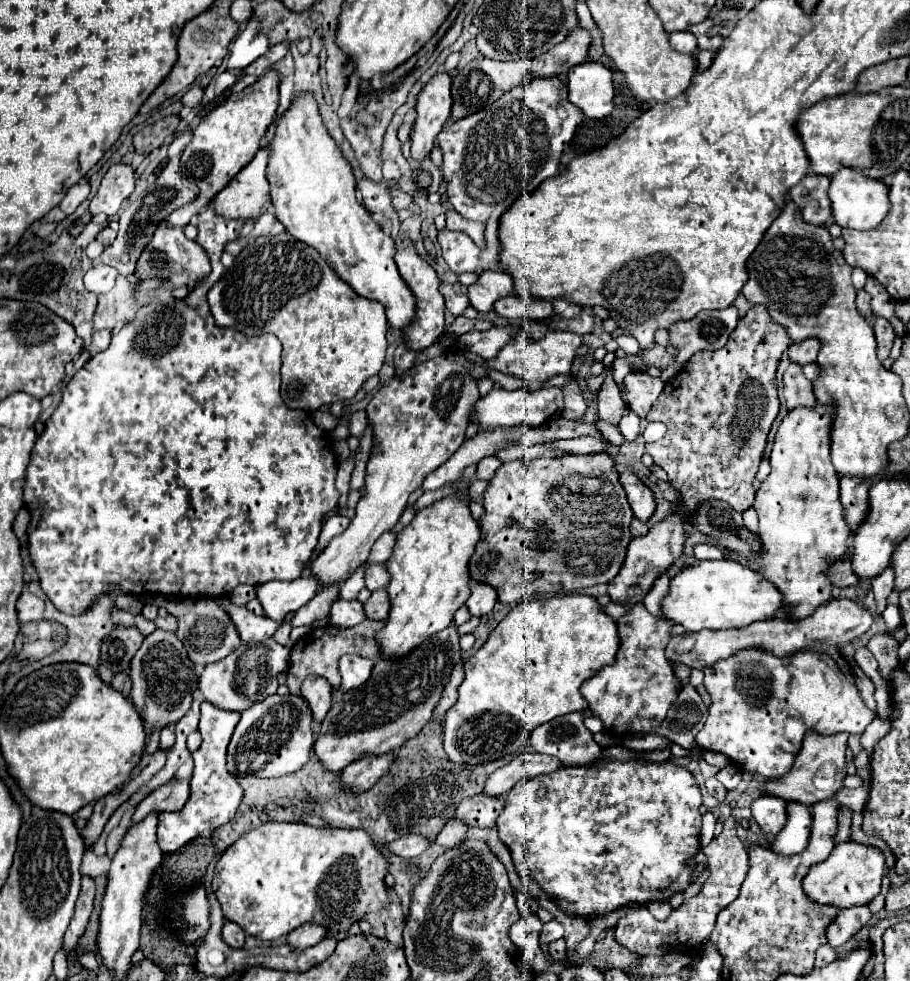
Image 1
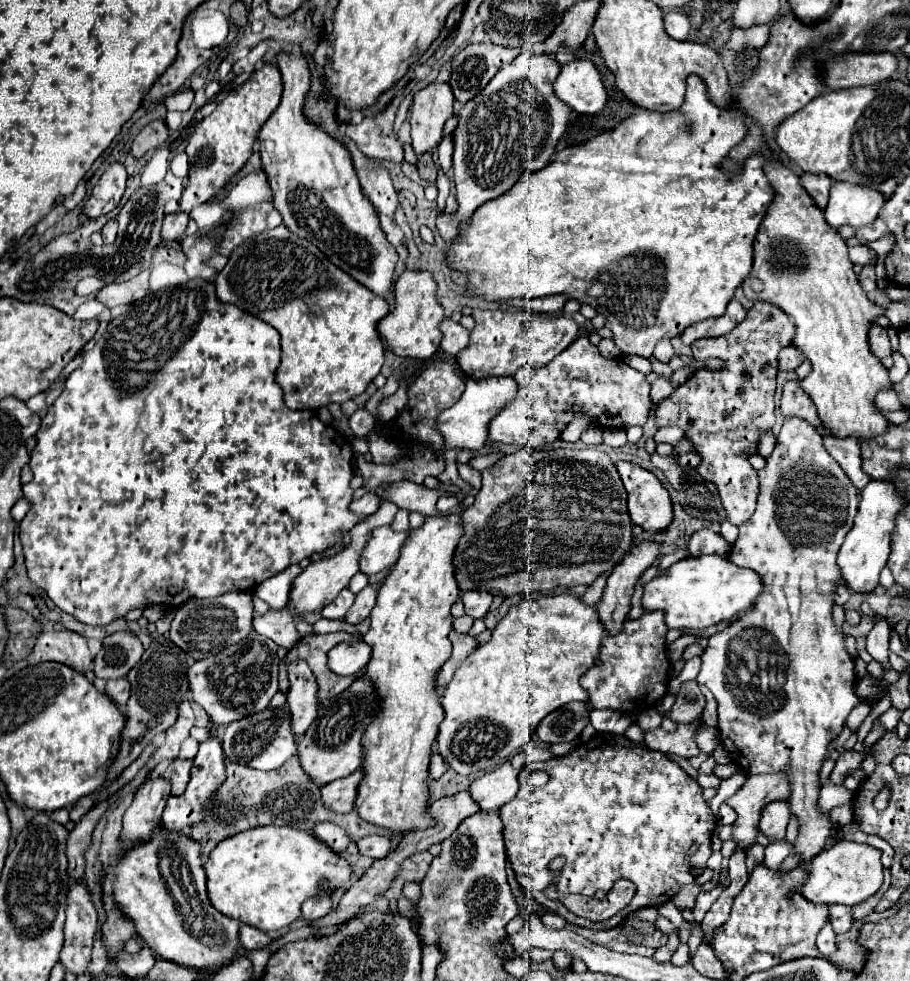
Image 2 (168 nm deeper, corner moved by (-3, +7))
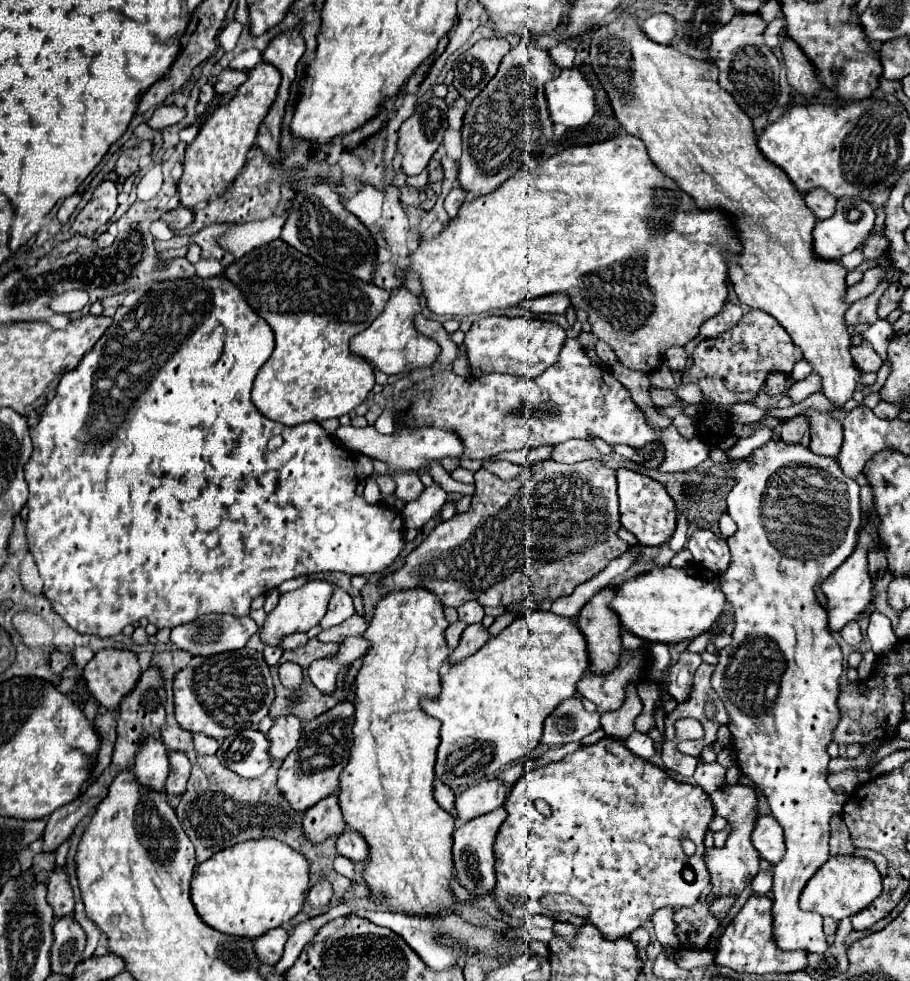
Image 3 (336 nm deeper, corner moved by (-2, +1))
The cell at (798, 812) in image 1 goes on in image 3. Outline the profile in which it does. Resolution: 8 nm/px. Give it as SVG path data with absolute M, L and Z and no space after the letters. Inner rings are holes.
M760 871L752 881L754 895L766 895L772 889L772 871Z

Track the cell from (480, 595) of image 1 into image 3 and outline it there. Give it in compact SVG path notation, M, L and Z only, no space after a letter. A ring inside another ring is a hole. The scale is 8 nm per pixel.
M468 601L468 603L460 605L456 611L458 611L458 619L464 621L466 625L480 623L482 617L484 617L484 609L482 609L480 603L476 603L476 601Z

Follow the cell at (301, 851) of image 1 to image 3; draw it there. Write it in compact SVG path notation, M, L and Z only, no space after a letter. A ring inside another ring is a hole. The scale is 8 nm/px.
M276 839L246 841L200 863L192 877L192 905L212 929L256 939L290 921L304 903L308 891L308 861Z

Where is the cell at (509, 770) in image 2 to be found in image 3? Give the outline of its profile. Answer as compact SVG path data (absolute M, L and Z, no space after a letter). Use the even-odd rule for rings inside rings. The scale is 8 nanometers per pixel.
M492 779L492 781L482 781L466 791L462 791L456 797L456 817L466 823L474 817L486 815L498 807L504 805L506 795L508 795L508 787L504 787L500 781Z

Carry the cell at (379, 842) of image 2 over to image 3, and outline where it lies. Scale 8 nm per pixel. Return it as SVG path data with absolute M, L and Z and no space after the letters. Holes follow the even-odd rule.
M344 831L336 839L336 851L338 851L338 855L342 855L350 861L366 861L368 859L368 845L364 845L364 839L356 831Z

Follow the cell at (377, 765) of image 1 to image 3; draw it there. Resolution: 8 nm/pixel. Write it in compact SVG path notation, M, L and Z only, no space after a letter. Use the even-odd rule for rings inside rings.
M336 795L324 801L318 801L312 809L304 813L304 819L302 819L302 833L314 845L326 841L332 835L340 835L344 827L346 825L344 825Z

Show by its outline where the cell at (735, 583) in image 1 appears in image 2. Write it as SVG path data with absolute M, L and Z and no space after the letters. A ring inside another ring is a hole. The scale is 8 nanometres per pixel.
M703 555L703 557L685 557L673 563L667 573L657 575L645 585L643 607L649 611L663 611L665 623L669 629L705 629L721 621L731 621L749 611L757 597L763 593L761 577L751 571L737 567L727 557Z

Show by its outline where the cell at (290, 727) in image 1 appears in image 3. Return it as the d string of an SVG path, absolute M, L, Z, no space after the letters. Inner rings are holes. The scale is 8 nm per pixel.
M244 729L226 737L216 755L224 767L244 779L260 777L260 773L272 765L268 757L268 739L256 729Z

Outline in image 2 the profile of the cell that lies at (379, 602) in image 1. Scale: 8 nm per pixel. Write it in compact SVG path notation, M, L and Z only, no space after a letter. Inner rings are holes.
M369 583L369 585L357 595L353 607L349 609L349 615L345 615L345 621L351 623L351 625L355 625L355 623L367 619L367 617L371 615L371 611L373 611L375 603L377 603L377 591L379 591L379 583L373 583L373 585Z

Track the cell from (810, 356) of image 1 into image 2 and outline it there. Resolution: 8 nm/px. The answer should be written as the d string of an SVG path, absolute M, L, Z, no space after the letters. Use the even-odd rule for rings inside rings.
M789 345L789 347L785 347L785 349L781 351L781 355L779 355L779 369L791 371L791 369L799 367L803 361L805 361L805 355L803 355L795 345Z

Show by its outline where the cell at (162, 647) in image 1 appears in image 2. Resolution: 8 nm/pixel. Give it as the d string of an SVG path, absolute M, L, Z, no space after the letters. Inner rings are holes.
M159 635L159 637L153 637L151 639L151 643L149 643L149 647L145 649L145 653L143 653L143 657L141 657L141 661L129 671L129 675L127 675L127 679L131 681L131 699L127 701L127 707L125 707L125 713L127 713L127 725L125 725L125 731L123 731L123 739L121 739L121 751L119 751L119 755L117 755L117 763L113 763L113 767L109 767L109 779L107 779L107 783L111 781L111 779L115 779L117 775L121 775L121 771L125 769L125 767L129 767L137 757L139 757L139 753L145 749L145 745L157 735L157 733L163 733L163 731L167 731L175 721L177 721L177 711L179 711L179 705L181 705L181 701L183 699L187 699L187 695L189 695L189 681L187 681L187 669L189 669L189 663L187 663L187 653L185 651L181 651L169 637L163 637L163 635Z

